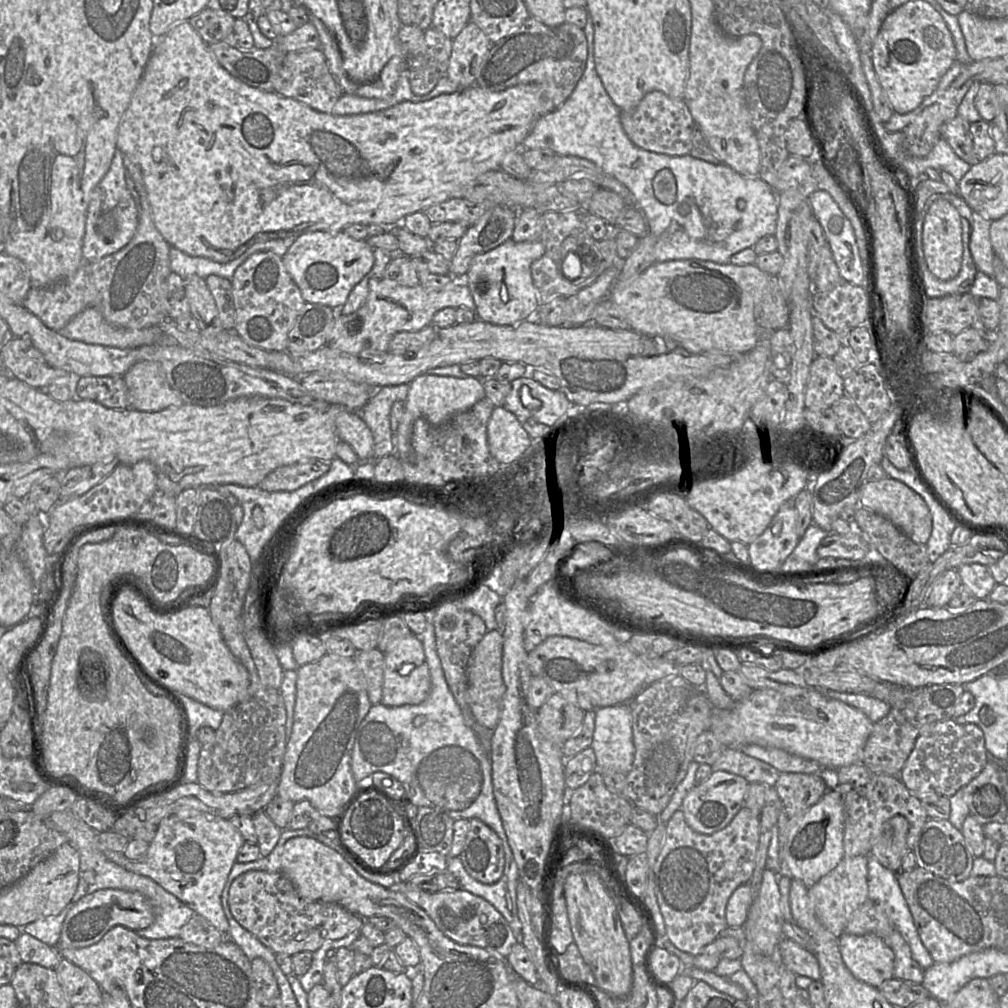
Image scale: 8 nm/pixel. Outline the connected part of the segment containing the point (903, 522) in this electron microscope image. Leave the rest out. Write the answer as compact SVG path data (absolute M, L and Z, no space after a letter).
M884 478L868 482L862 489L859 505L887 519L904 532L913 542L926 544L932 532L932 515L925 500L906 484Z

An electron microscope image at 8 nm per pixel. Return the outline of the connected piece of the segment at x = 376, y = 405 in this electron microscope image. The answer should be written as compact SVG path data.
M409 384L381 387L360 411L373 435L373 460L389 455L396 456L396 446L393 443L393 433L390 428L390 413L395 402L406 400L409 387Z

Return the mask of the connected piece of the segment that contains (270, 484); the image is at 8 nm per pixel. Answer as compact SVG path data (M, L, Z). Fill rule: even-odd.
M317 458L281 466L269 473L258 485L268 492L294 491L325 475L330 462Z

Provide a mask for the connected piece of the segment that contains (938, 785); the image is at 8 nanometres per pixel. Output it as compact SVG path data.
M954 719L942 720L921 729L899 776L907 789L918 798L927 794L951 797L974 779L990 758L983 731L977 725L958 724Z

